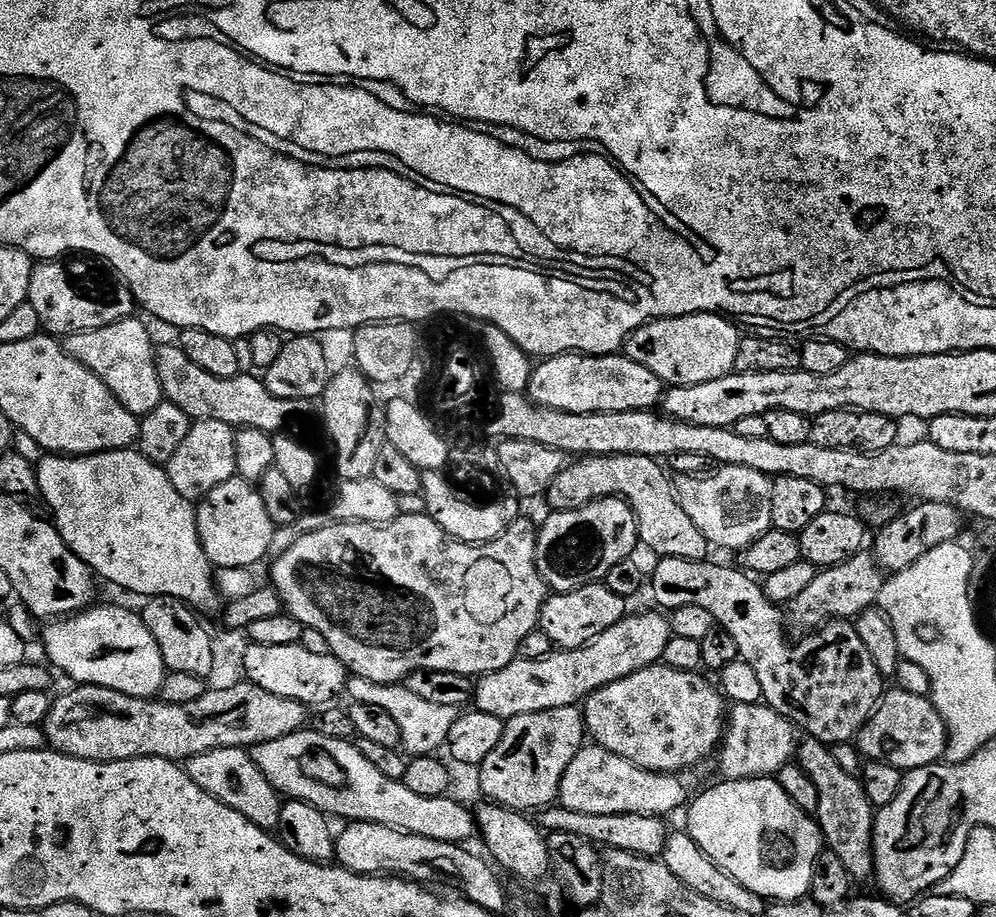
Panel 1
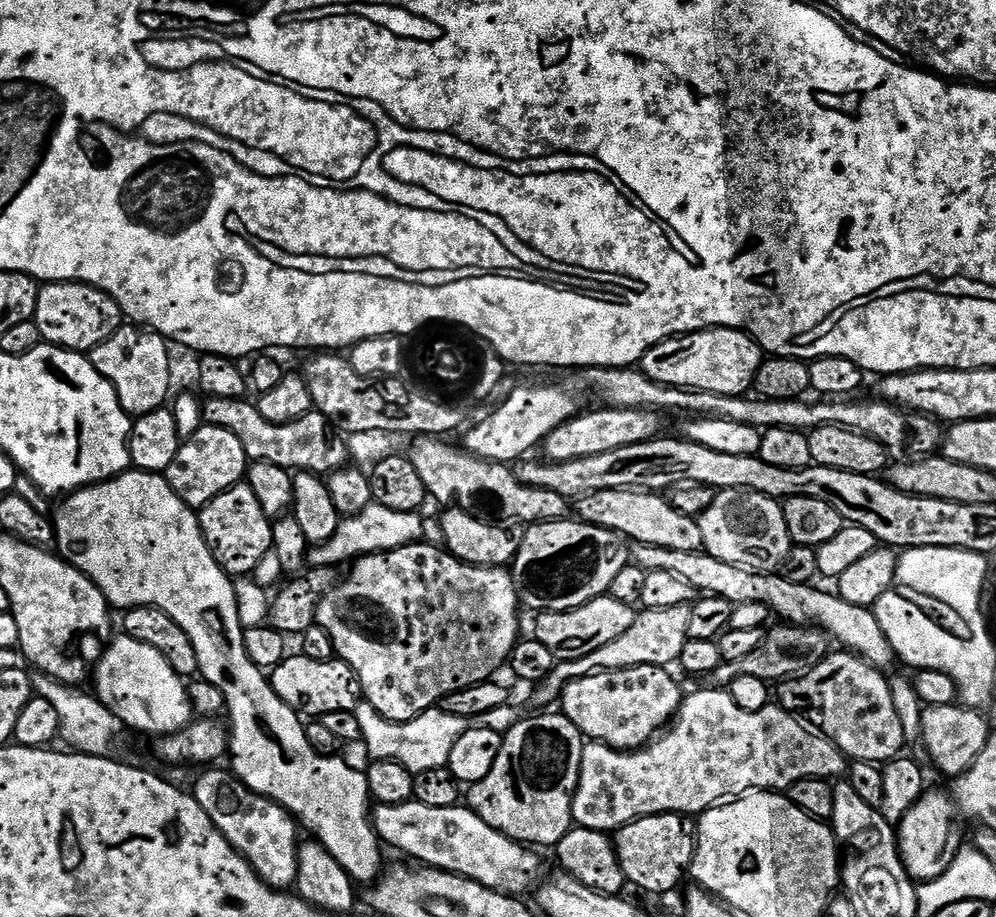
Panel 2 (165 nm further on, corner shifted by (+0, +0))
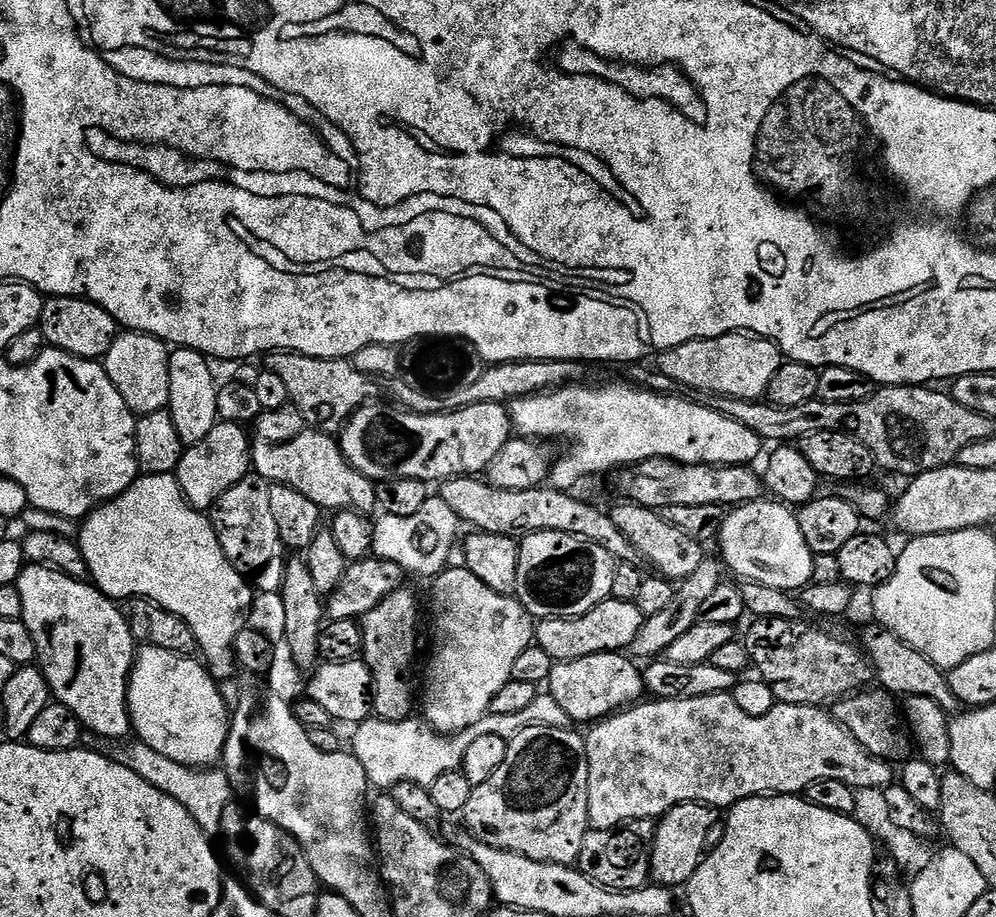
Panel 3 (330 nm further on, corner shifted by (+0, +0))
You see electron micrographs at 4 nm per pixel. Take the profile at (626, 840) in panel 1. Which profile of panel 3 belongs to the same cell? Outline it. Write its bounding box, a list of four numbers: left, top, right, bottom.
[650,804,718,890]

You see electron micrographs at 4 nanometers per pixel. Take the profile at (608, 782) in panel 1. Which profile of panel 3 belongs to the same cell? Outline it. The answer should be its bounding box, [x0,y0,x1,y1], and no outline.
[586,694,894,829]

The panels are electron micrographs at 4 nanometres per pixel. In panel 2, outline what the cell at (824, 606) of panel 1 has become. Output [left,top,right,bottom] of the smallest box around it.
[712,625,830,688]

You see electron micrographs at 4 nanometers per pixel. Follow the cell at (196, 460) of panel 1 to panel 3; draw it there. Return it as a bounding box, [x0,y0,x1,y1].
[175,422,252,510]

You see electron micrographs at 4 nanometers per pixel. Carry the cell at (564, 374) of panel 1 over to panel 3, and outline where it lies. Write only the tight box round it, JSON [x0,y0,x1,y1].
[338,402,514,482]

